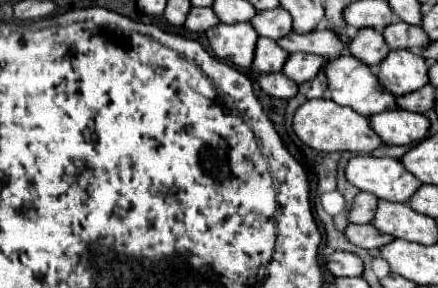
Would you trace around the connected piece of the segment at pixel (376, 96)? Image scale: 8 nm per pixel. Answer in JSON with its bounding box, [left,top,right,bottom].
[326,54,398,116]

